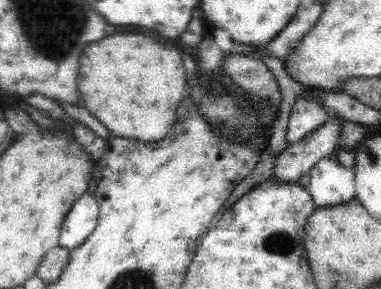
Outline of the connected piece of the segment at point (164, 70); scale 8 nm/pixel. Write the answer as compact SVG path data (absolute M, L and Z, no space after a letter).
M117 34L107 36L95 44L89 43L87 50L82 50L79 64L77 84L80 98L87 110L109 130L111 136L147 143L165 138L175 124L177 106L180 106L187 92L185 68L177 50L167 48L165 43L160 43L151 36Z

